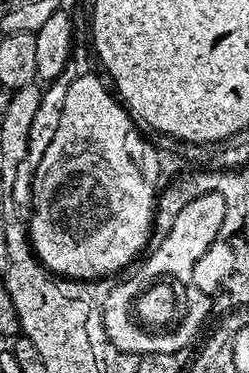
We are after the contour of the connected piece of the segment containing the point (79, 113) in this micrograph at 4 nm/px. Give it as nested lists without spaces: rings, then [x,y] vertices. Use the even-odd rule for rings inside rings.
[[[96,76],[73,78],[58,130],[33,170],[33,215],[28,226],[31,247],[47,270],[74,281],[104,279],[126,266],[151,238],[158,192],[155,183],[159,180],[158,149],[144,139],[135,124],[127,108]],[[137,151],[141,152],[140,164],[135,157]]]

